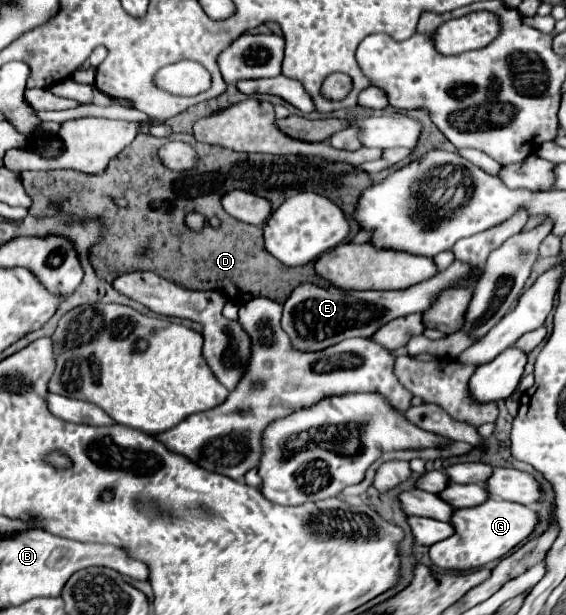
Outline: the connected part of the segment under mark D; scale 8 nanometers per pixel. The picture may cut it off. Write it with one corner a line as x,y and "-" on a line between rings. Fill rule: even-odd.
137,135
135,141
117,157
109,163
107,171
99,173
99,175
87,175
87,173
79,173
79,171
33,171
33,173
23,173
23,183
25,189
29,193
29,197
33,199
33,205
29,207
31,215
55,215
57,213
57,203
63,207
63,211
71,213
71,215
103,215
105,217
105,237
101,243
97,243
93,247
91,253
91,263
97,271
97,275
101,279
107,279
109,283
113,283
117,277
131,273
131,271
143,271
143,269
151,269
167,279
173,279
177,283
183,283
189,289
221,289
223,293
227,293
229,301
241,305
247,303
249,299
257,297
257,295
265,295
277,303
285,303
289,293
293,291
293,287
297,287
299,283
305,281
313,281
313,283
325,283
329,285
329,281
321,279
315,273
313,265
305,265
305,267
285,267
283,263
279,263
275,257
271,257
265,247
263,247
263,227
253,227
247,223
237,221
231,215
225,215
225,209
221,205
221,197
233,189
243,189
249,193
255,193
259,197
265,197
271,201
273,209
277,209
285,199
301,193
301,191
313,191
319,193
327,199
331,199
333,203
337,203
347,215
349,219
353,217
353,211
357,207
359,195
373,185
373,179
367,171
353,167
349,163
331,163
319,157
303,157
303,155
263,155
263,153
235,153
229,151
221,145
205,145
205,143
197,143
191,135
171,135
169,139
157,139
153,135
-
165,141
185,141
191,143
193,149
199,155
199,163
197,167
189,169
189,171
173,171
167,169
161,159
157,157
159,147
-
119,197
125,197
129,201
127,207
119,207
115,201
-
155,201
167,201
171,203
169,209
155,209
153,203
-
191,211
199,211
205,215
207,223
203,227
203,231
191,231
185,225
185,215
-
143,245
151,245
153,253
143,257
137,253
139,247

